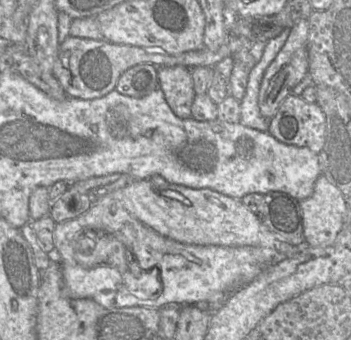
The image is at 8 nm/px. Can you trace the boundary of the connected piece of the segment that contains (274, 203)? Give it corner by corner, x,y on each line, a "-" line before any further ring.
269,192
257,216
281,240
296,247
305,246
299,200
282,192

